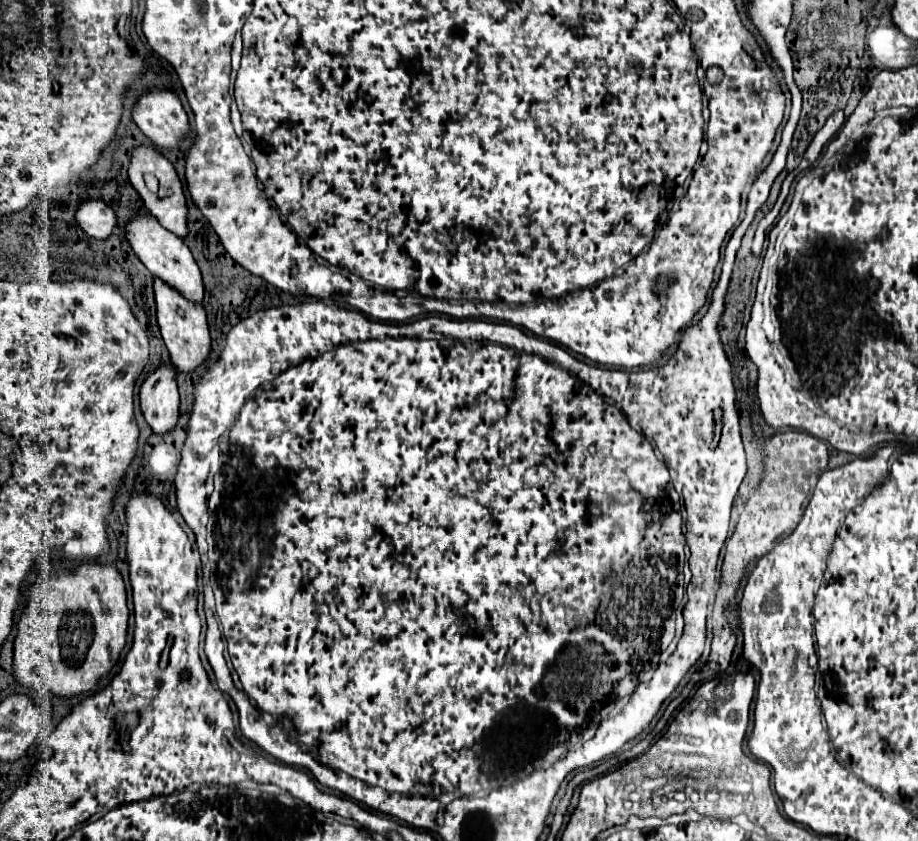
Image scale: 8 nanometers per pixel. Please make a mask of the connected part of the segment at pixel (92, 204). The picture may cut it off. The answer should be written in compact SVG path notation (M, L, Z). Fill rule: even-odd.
M101 199L81 201L75 211L75 221L89 237L95 239L109 237L117 225L115 211L109 205L105 205Z

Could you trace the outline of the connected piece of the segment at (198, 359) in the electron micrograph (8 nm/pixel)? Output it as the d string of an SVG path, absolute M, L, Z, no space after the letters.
M153 277L153 289L155 289L155 303L157 303L157 321L161 327L163 341L171 355L171 363L179 369L179 373L191 373L207 359L209 349L211 349L205 309L203 305L193 303L187 297L183 297L177 289L167 285L159 277Z

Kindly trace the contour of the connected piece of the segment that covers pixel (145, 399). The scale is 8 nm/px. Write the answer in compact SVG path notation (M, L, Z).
M171 363L159 365L141 385L141 411L155 433L167 433L179 419L177 369Z

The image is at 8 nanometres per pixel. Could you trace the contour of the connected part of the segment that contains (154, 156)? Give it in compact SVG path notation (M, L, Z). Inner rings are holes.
M139 145L131 151L131 163L129 163L129 183L135 187L135 191L141 195L145 209L151 211L159 219L159 223L179 237L187 235L187 201L183 195L181 181L173 169L173 163L165 159L159 151L155 151L149 145Z

